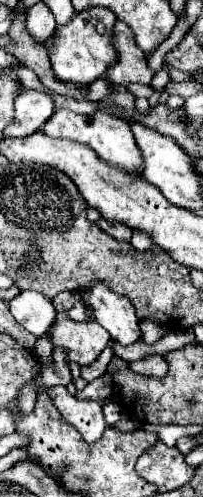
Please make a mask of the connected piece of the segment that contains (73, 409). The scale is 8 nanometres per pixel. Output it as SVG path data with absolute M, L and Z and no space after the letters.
M65 387L51 389L49 397L55 401L61 417L73 425L87 443L99 439L107 427L103 419L103 405L107 401L115 401L115 395L107 397L105 401L91 401L91 399L77 399Z

